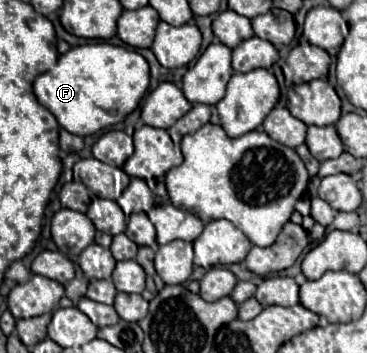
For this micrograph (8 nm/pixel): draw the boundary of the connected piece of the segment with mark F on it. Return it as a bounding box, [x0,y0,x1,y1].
[34,42,150,136]

